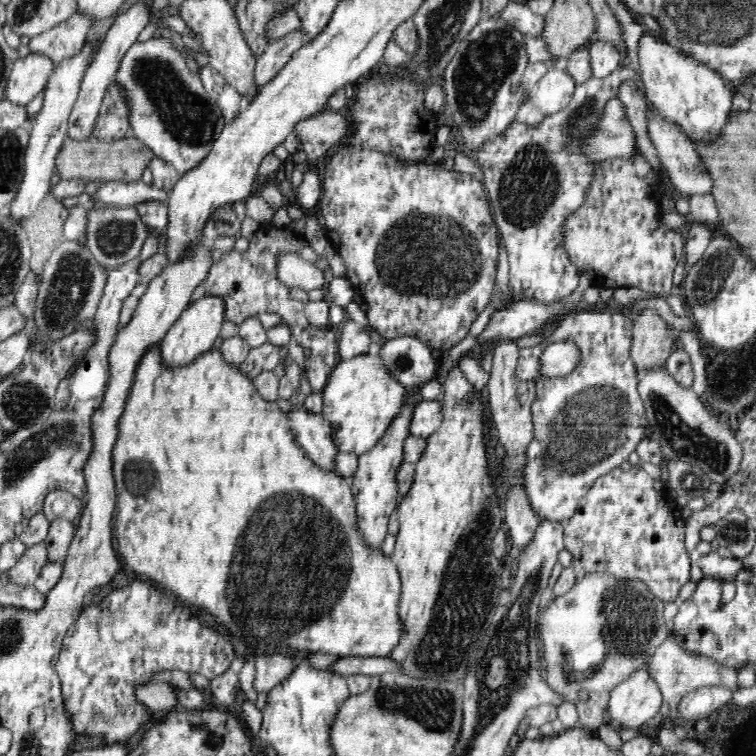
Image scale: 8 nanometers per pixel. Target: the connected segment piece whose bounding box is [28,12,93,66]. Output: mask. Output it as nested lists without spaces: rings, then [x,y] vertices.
[[[75,12],[65,22],[31,38],[28,46],[31,52],[45,55],[56,66],[63,59],[80,53],[92,25],[88,16],[76,16]]]

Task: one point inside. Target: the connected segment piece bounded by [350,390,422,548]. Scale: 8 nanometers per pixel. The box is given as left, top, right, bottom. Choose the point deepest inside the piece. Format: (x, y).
(374, 483)

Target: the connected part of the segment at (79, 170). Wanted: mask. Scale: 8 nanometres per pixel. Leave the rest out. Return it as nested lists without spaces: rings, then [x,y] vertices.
[[[131,134],[124,139],[118,141],[109,142],[108,140],[102,141],[95,137],[90,140],[84,139],[74,140],[67,137],[63,142],[62,148],[56,156],[55,168],[58,172],[60,179],[88,179],[95,181],[119,181],[124,183],[136,182],[142,179],[142,172],[146,170],[148,164],[151,163],[155,154],[152,152],[152,148],[145,145],[142,141],[137,140]]]

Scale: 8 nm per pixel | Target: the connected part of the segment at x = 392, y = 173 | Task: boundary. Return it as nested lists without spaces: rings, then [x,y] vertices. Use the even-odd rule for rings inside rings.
[[[340,145],[330,151],[321,161],[321,186],[323,192],[320,195],[320,214],[324,216],[324,226],[327,237],[343,258],[346,266],[345,276],[352,281],[354,290],[368,305],[366,316],[372,329],[385,339],[393,337],[414,336],[422,340],[430,348],[442,348],[449,351],[467,338],[469,330],[479,314],[490,302],[490,296],[496,280],[498,247],[501,238],[498,235],[497,226],[491,213],[491,205],[487,192],[470,173],[444,170],[434,161],[424,164],[411,164],[410,166],[398,166],[393,155],[372,149],[348,148],[348,145]]]

